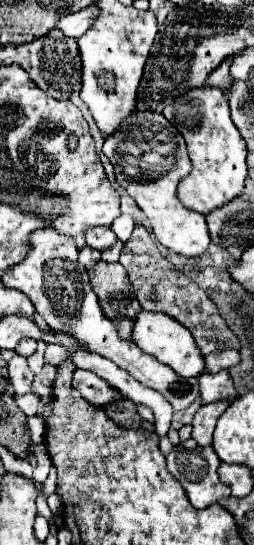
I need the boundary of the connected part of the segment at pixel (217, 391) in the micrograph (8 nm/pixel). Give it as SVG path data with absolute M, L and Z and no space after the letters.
M220 370L216 374L200 374L200 394L202 402L216 402L216 400L234 400L236 390L228 370Z

